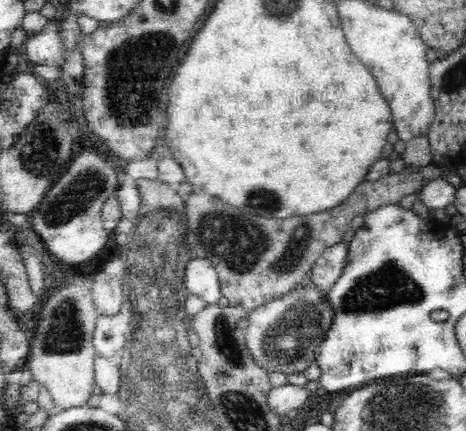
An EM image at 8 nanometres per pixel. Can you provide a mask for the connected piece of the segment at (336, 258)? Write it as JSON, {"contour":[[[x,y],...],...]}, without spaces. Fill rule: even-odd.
{"contour":[[[339,242],[327,248],[311,267],[311,284],[321,292],[330,292],[330,288],[343,274],[349,256],[349,245]]]}

